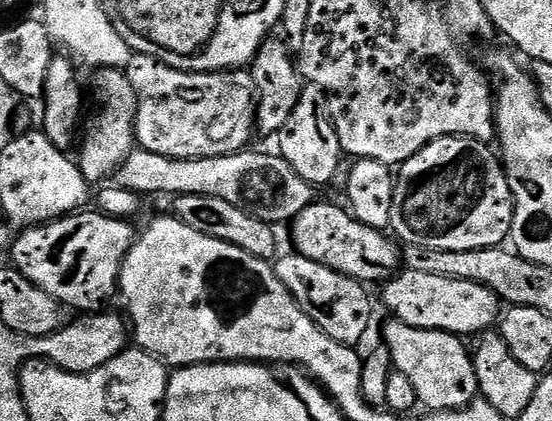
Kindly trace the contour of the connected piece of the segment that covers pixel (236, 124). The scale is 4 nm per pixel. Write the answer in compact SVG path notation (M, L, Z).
M134 55L125 66L126 78L138 100L138 114L134 120L137 144L156 155L192 159L193 157L219 157L225 153L241 153L247 148L250 136L256 133L256 94L254 81L246 71L221 73L185 73L173 69L151 57Z

